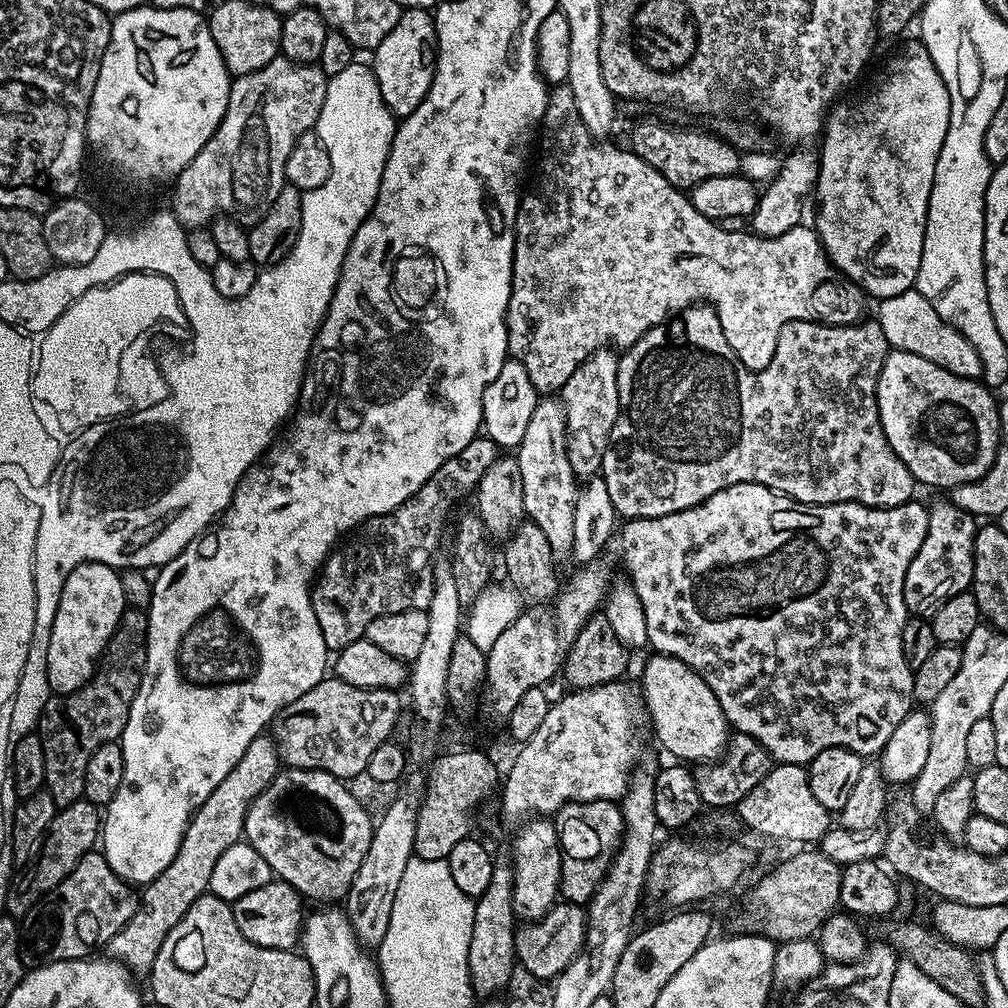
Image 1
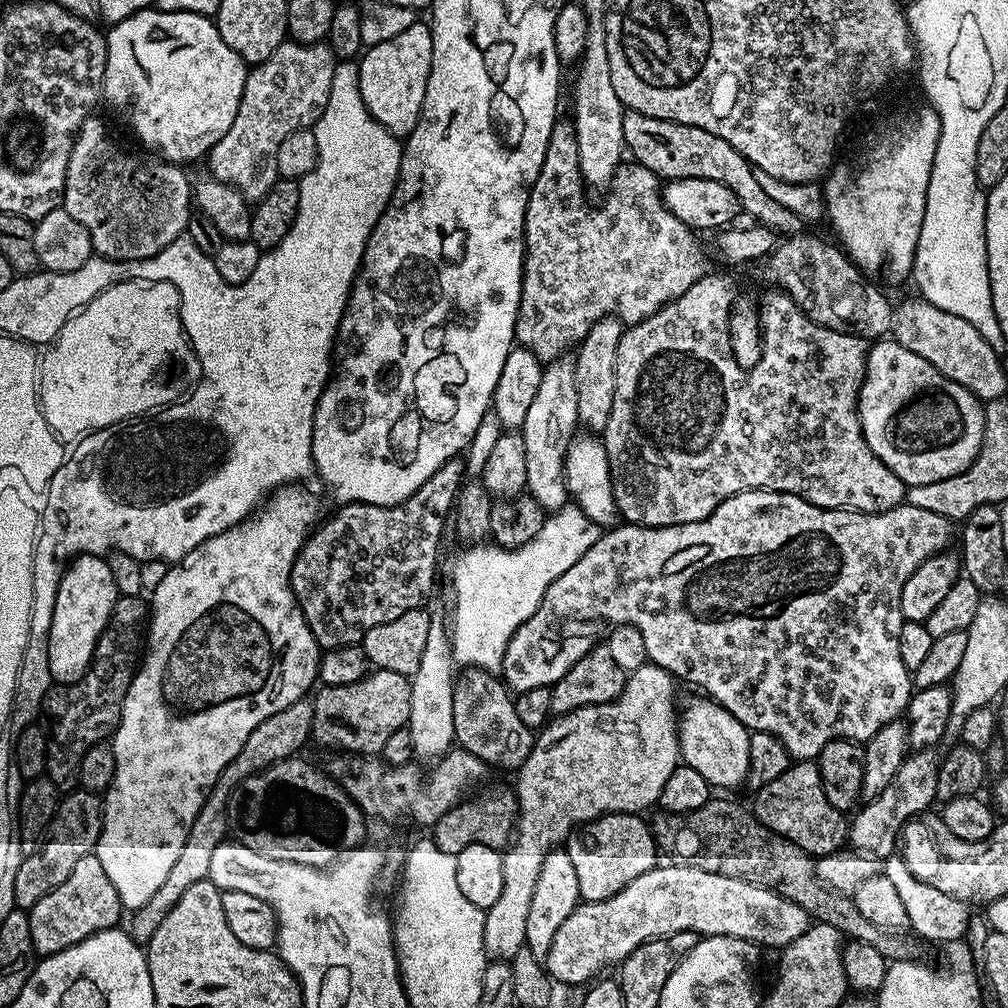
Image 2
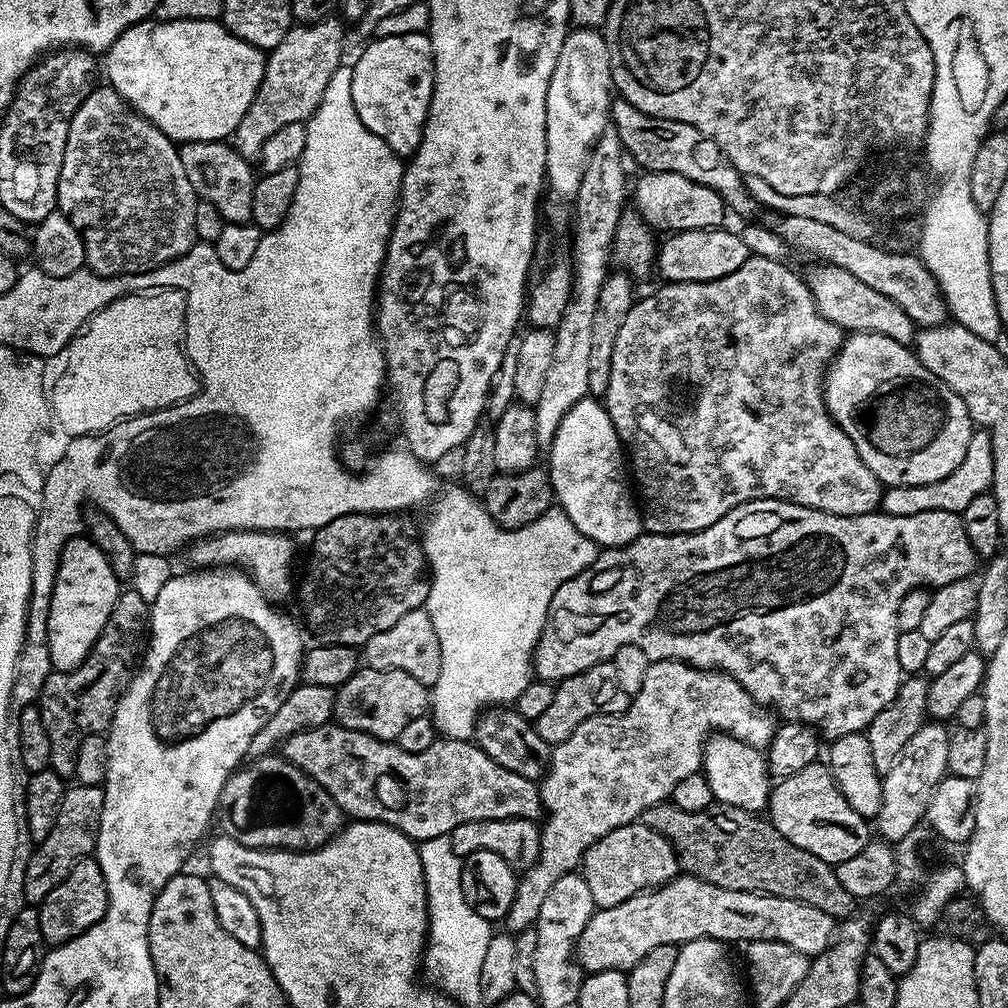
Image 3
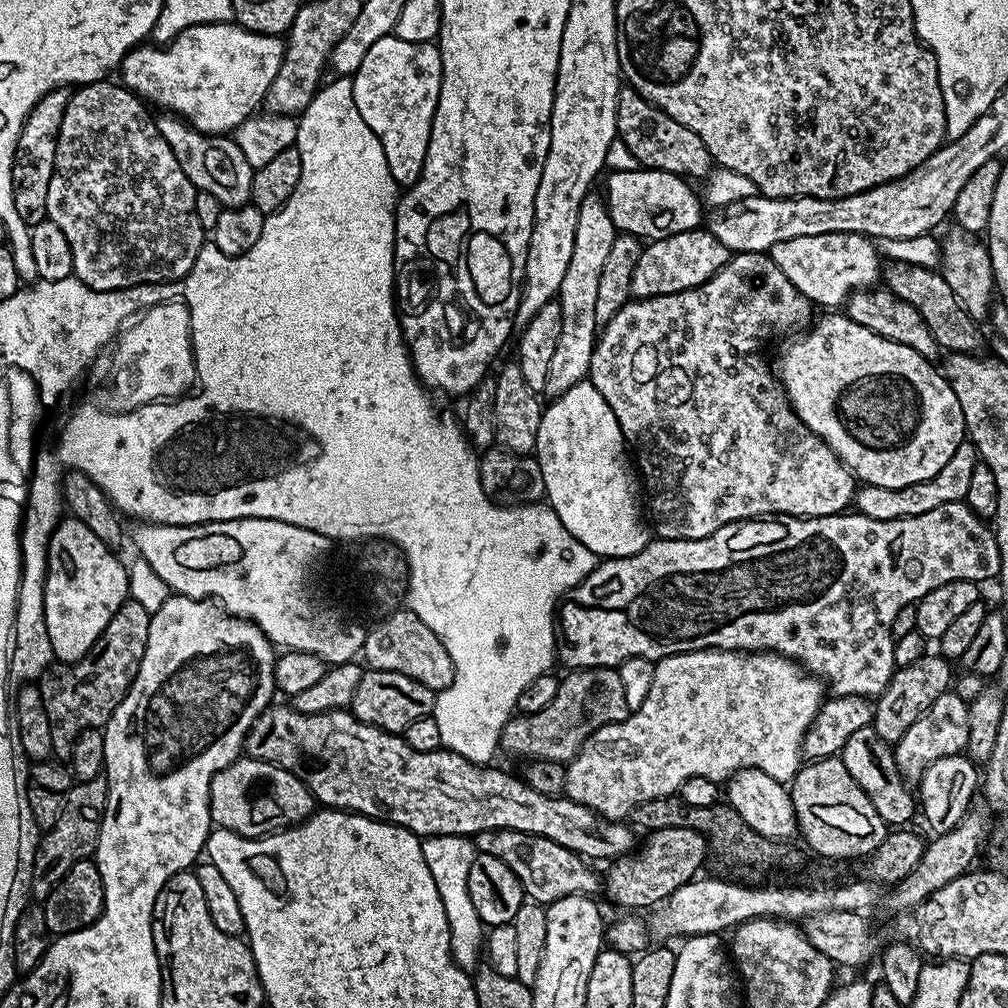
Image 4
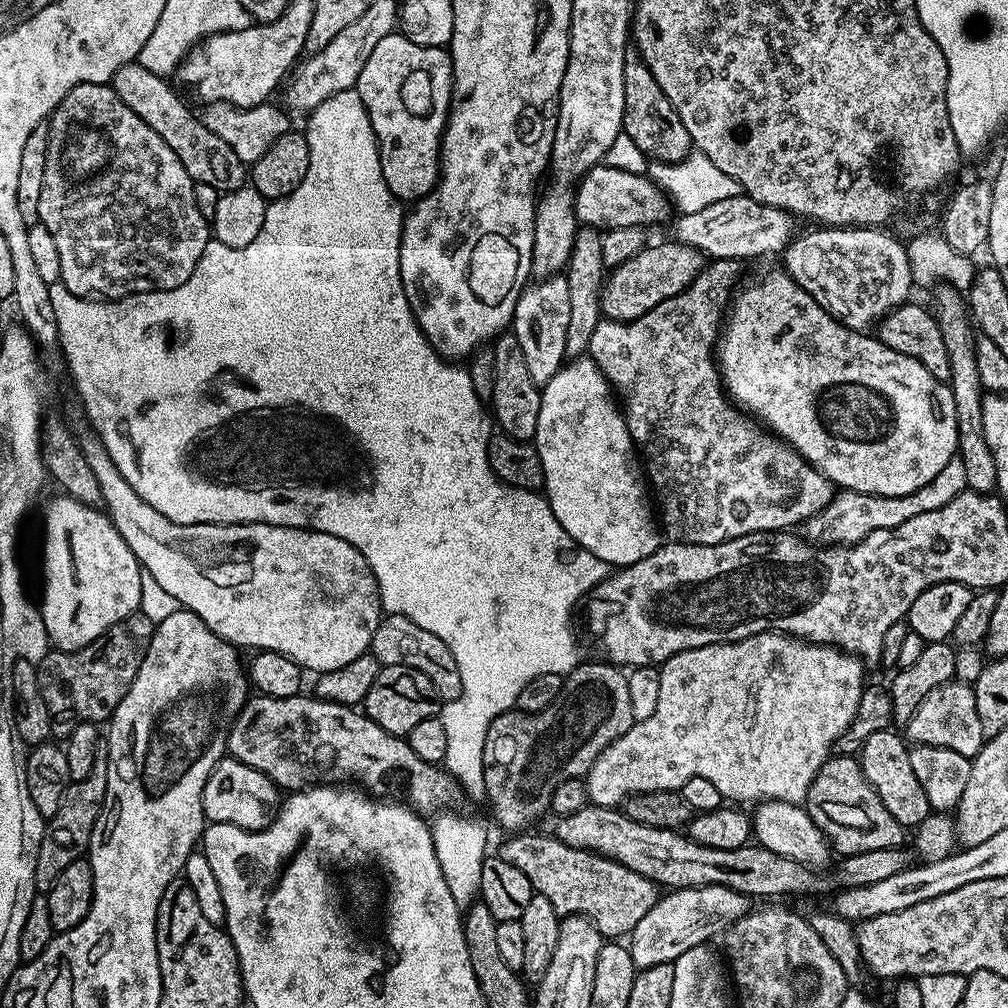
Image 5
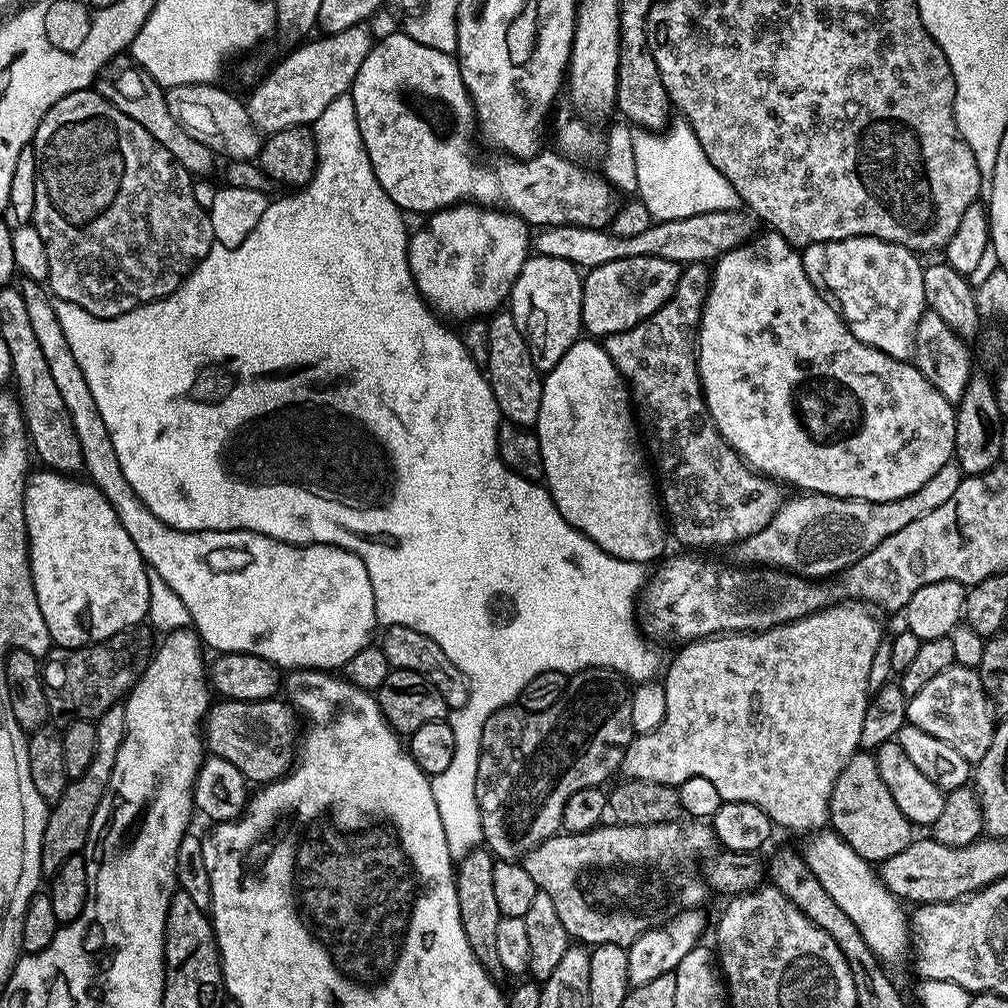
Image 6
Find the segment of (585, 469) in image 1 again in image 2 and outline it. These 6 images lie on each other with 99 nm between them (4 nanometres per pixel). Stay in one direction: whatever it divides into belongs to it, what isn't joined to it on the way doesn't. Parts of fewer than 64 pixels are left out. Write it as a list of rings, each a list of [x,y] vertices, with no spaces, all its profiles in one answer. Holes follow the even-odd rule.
[[[607,316],[590,326],[586,338],[580,341],[574,352],[576,361],[576,385],[578,386],[578,418],[585,429],[593,433],[603,433],[614,406],[616,389],[616,359],[618,342],[622,338],[626,325],[617,316]]]

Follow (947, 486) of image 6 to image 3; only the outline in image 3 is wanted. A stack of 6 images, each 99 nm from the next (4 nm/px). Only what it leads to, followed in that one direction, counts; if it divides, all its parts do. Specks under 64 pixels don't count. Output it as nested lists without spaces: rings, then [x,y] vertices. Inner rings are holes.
[[[983,430],[973,431],[970,446],[966,446],[966,458],[958,466],[958,470],[950,470],[946,478],[929,484],[918,486],[888,486],[883,489],[880,498],[880,508],[889,516],[909,516],[910,514],[926,514],[926,510],[946,510],[962,514],[966,506],[978,494],[989,491],[994,478],[994,454],[992,453],[992,438]]]

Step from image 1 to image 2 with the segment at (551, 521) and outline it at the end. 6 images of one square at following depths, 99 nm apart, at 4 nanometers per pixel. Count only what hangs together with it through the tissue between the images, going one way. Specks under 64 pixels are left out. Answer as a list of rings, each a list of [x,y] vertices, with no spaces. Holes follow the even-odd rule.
[[[565,354],[544,368],[542,382],[538,382],[538,394],[534,394],[526,422],[518,430],[526,442],[526,492],[542,505],[545,513],[557,512],[563,504],[569,503],[564,463],[579,424],[576,361]]]

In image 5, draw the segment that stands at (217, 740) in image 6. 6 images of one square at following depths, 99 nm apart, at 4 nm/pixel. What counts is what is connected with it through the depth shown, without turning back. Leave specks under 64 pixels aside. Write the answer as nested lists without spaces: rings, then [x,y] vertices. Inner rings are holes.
[[[312,694],[290,698],[253,695],[228,729],[226,752],[231,759],[264,772],[281,790],[351,782],[373,797],[399,801],[421,814],[451,809],[448,807],[462,792],[461,785],[441,765],[422,762],[410,750],[407,739],[382,730],[378,722],[355,707],[318,700]]]

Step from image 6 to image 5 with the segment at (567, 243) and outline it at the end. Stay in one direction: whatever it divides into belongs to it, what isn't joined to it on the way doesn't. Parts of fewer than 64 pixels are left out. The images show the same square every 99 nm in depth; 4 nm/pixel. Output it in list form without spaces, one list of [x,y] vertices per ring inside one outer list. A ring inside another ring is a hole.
[[[747,194],[722,198],[722,202],[710,202],[710,206],[702,210],[680,212],[677,217],[672,228],[676,235],[673,236],[675,243],[690,246],[712,260],[745,262],[755,256],[768,256],[771,252],[780,254],[794,239],[794,217],[791,212],[766,206]]]

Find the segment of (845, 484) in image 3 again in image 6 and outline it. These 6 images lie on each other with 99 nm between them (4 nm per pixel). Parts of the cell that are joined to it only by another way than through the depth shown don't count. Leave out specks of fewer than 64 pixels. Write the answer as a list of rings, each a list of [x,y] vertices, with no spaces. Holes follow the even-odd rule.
[[[707,263],[683,265],[674,294],[650,319],[625,332],[603,337],[602,340],[606,354],[610,354],[614,366],[630,389],[634,412],[638,417],[647,451],[656,455],[654,468],[658,473],[662,508],[666,513],[671,535],[673,532],[682,543],[689,544],[692,547],[689,549],[692,550],[712,548],[715,544],[735,546],[741,540],[758,534],[758,530],[762,530],[774,518],[774,514],[778,514],[780,505],[786,499],[785,489],[777,481],[761,476],[740,459],[740,455],[724,441],[722,434],[714,427],[708,413],[704,391],[700,388],[700,375],[696,369],[694,341],[711,280],[712,273]]]

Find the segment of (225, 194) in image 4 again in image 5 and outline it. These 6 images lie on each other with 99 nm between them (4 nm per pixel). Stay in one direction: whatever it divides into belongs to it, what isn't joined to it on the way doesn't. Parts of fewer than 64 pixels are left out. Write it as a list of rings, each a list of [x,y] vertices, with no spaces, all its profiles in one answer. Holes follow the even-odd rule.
[[[133,62],[119,68],[112,76],[110,86],[118,98],[122,98],[122,102],[126,102],[126,106],[130,106],[130,110],[134,110],[134,114],[138,114],[138,118],[150,126],[150,130],[157,132],[162,142],[174,150],[174,154],[178,154],[182,166],[186,166],[186,174],[190,174],[196,184],[214,186],[222,194],[245,187],[246,166],[238,154],[234,154],[234,150],[230,150],[230,146],[226,146],[218,134],[213,134],[201,117],[199,120],[188,109],[187,102],[168,83],[165,77],[146,70],[146,66],[139,62]]]

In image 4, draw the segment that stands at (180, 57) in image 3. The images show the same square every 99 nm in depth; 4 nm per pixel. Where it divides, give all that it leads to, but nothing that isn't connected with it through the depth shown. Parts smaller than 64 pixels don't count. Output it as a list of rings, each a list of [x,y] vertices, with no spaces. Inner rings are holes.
[[[225,22],[190,26],[176,36],[171,44],[144,47],[148,46],[137,46],[124,55],[118,69],[119,75],[124,75],[124,87],[135,92],[149,105],[157,104],[165,113],[187,120],[199,132],[219,136],[239,128],[243,120],[247,120],[263,105],[270,82],[274,82],[284,61],[286,44],[280,36],[263,36],[241,28],[235,22]]]

